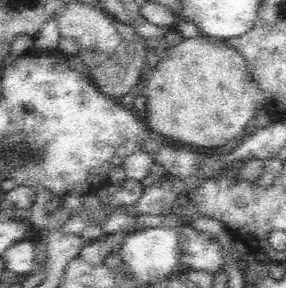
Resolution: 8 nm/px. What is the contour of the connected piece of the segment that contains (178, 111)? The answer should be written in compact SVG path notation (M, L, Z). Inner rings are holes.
M195 36L194 38L185 38L179 44L172 46L166 49L164 55L161 57L162 61L158 63L155 68L148 70L145 73L146 86L143 89L142 93L146 96L146 114L144 116L144 123L147 128L150 130L151 134L154 137L157 137L160 140L160 136L158 134L162 134L162 136L168 136L168 138L172 138L172 140L178 140L178 142L182 142L182 144L190 144L190 146L202 146L204 148L216 148L216 146L224 146L234 142L234 138L238 138L242 132L244 132L244 128L246 128L246 124L254 118L254 114L256 114L256 110L262 107L262 102L264 102L264 93L258 90L258 84L252 80L252 76L250 76L250 72L248 72L248 66L246 66L246 60L242 58L242 54L238 54L237 50L232 48L232 45L228 45L228 42L220 42L208 40L208 37L204 36Z

